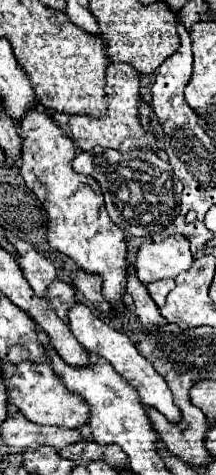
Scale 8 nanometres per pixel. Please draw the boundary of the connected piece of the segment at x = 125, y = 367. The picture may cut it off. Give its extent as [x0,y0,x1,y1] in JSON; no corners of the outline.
[69,303,179,423]

